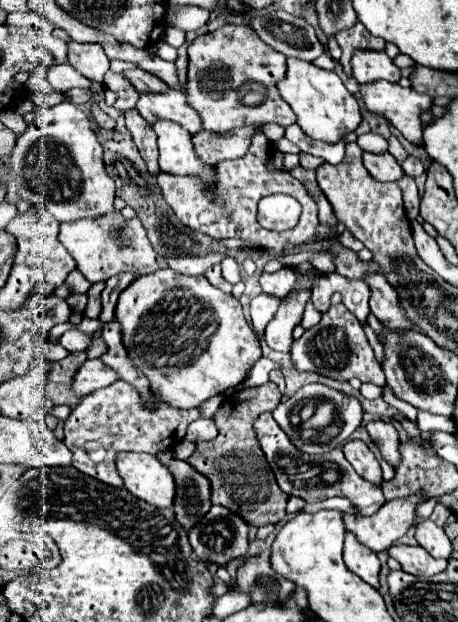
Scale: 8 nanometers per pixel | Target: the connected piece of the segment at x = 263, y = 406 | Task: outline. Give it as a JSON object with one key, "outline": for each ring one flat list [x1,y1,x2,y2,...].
{"outline":[[275,383,241,389,225,397,221,407,213,415,219,435,211,441,197,441,195,453,187,459,191,467,195,467,201,475,209,479,211,503,227,507,231,513,239,515,245,523,253,527,283,521,285,505,289,499,287,495,283,495,283,491,279,491,279,485,271,475,271,467,267,465,253,431,253,421,259,417,259,413,273,411,279,405,279,401,281,393]]}

